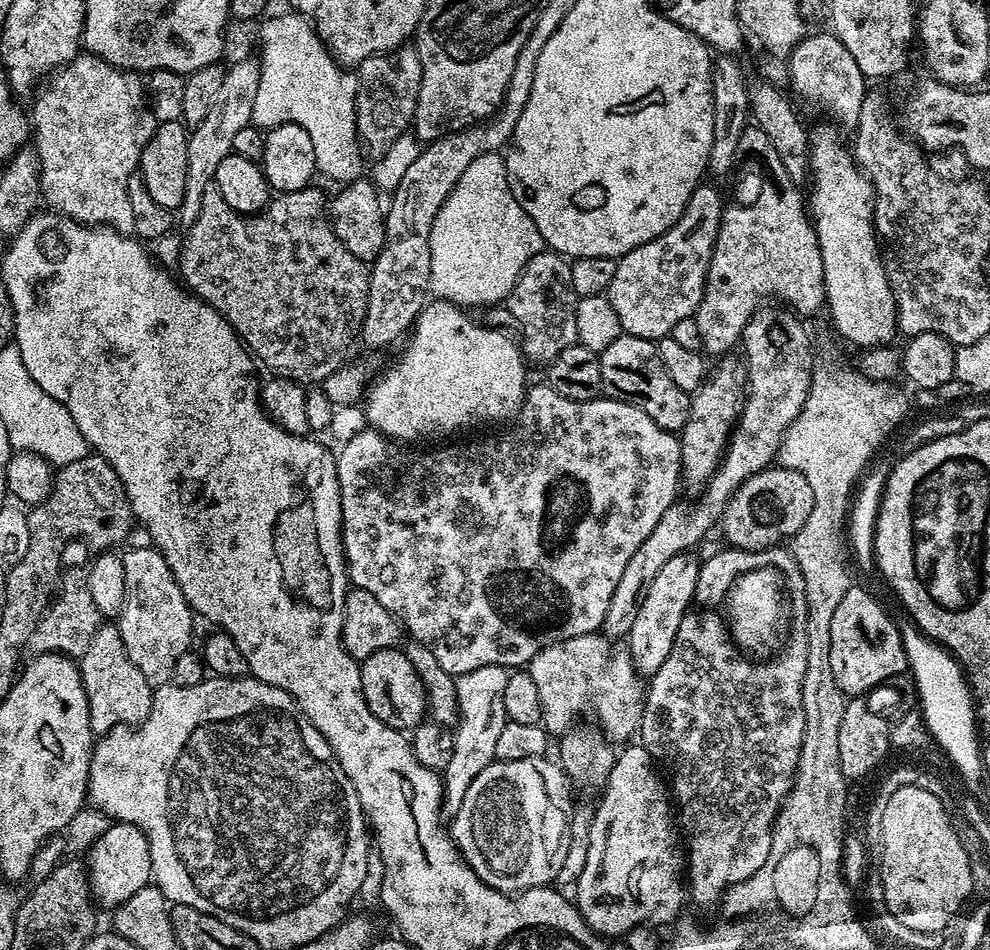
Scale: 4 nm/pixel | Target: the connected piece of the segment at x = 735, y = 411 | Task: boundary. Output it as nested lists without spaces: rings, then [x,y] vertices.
[[[728,354],[721,357],[717,361],[718,368],[709,373],[703,386],[691,399],[690,418],[679,437],[681,483],[686,488],[703,489],[720,467],[728,441],[744,409],[747,399],[747,365],[735,356]]]

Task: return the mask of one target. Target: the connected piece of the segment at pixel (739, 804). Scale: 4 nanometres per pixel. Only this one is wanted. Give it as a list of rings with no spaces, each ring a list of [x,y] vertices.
[[[724,546],[720,553],[705,559],[700,565],[695,599],[695,603],[704,609],[701,612],[689,611],[682,626],[678,626],[674,650],[670,650],[670,658],[666,658],[666,662],[662,662],[659,670],[650,677],[650,687],[646,692],[638,740],[666,776],[668,771],[670,792],[678,805],[678,820],[686,837],[690,900],[700,908],[719,905],[732,884],[755,877],[759,873],[756,871],[765,867],[771,852],[772,826],[780,813],[780,805],[792,788],[796,767],[800,765],[806,730],[806,710],[802,706],[806,634],[802,630],[789,631],[775,655],[755,664],[756,660],[745,655],[734,643],[725,617],[712,609],[725,603],[737,577],[756,568],[780,566],[784,556],[786,560],[785,549],[780,546],[761,552]]]

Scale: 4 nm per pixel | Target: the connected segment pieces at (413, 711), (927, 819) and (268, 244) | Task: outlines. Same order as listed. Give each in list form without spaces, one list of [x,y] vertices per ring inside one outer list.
[[[399,647],[378,650],[370,654],[370,658],[359,661],[360,677],[362,678],[362,694],[366,698],[366,706],[382,722],[386,722],[392,728],[411,730],[425,719],[428,711],[426,702],[426,690],[422,684],[422,678],[418,676],[410,658]]]
[[[910,784],[896,789],[883,811],[878,871],[884,884],[885,906],[898,922],[910,930],[944,932],[952,915],[963,906],[964,899],[974,892],[973,861],[968,861],[968,852],[944,806],[945,801],[940,796]]]
[[[316,186],[277,195],[255,216],[235,212],[226,206],[220,191],[210,187],[202,194],[202,210],[198,210],[198,218],[186,229],[185,236],[179,276],[183,287],[218,310],[243,340],[244,347],[269,368],[273,377],[320,386],[346,364],[344,355],[352,343],[357,343],[366,318],[370,268],[342,246],[326,211],[326,196],[324,200]]]

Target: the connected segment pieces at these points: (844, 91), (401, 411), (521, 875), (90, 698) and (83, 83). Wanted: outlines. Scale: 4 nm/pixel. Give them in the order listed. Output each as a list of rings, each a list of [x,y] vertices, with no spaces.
[[[820,32],[817,36],[805,35],[787,57],[788,72],[792,75],[792,88],[802,99],[809,100],[820,108],[840,112],[841,118],[848,126],[854,126],[860,120],[866,77],[862,70],[858,70],[854,54],[850,54],[846,46],[842,46],[842,42],[835,34],[825,32]]]
[[[433,299],[421,310],[407,337],[408,345],[396,360],[393,368],[384,372],[380,381],[373,383],[366,392],[364,412],[373,429],[397,442],[428,440],[431,436],[448,436],[467,424],[488,424],[500,420],[507,413],[515,415],[524,400],[524,367],[526,361],[519,343],[507,331],[483,323],[475,324],[463,316],[452,301]]]
[[[544,756],[522,758],[521,760],[496,760],[490,766],[486,766],[486,770],[482,770],[482,774],[478,774],[478,778],[474,778],[474,782],[470,782],[470,790],[466,790],[466,798],[462,798],[462,806],[458,810],[458,814],[451,817],[450,824],[452,824],[452,828],[450,827],[450,835],[455,840],[461,856],[474,870],[474,874],[478,874],[478,878],[482,878],[482,882],[486,882],[494,890],[515,894],[525,892],[531,888],[543,888],[551,885],[563,868],[568,846],[569,813],[572,811],[573,803],[573,789],[570,787],[568,777],[564,775],[564,769],[560,767],[559,763],[552,761],[551,764],[548,758]]]
[[[101,623],[86,654],[78,658],[80,681],[86,690],[86,702],[93,733],[103,734],[123,724],[135,726],[145,720],[152,709],[154,685],[146,682],[142,670],[130,662],[122,634],[115,623]]]
[[[77,54],[69,64],[55,69],[47,80],[48,85],[35,93],[32,112],[30,108],[43,203],[79,224],[103,226],[125,234],[135,233],[128,183],[132,176],[137,175],[140,155],[157,126],[155,115],[146,103],[145,81],[137,73],[115,68],[110,62],[91,54]]]

